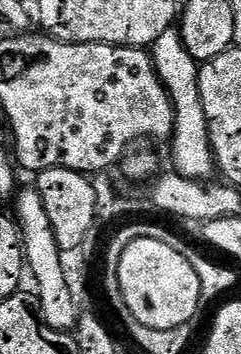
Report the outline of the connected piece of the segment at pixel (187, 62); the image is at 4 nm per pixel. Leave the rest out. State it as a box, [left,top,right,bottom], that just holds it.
[149,26,217,181]

